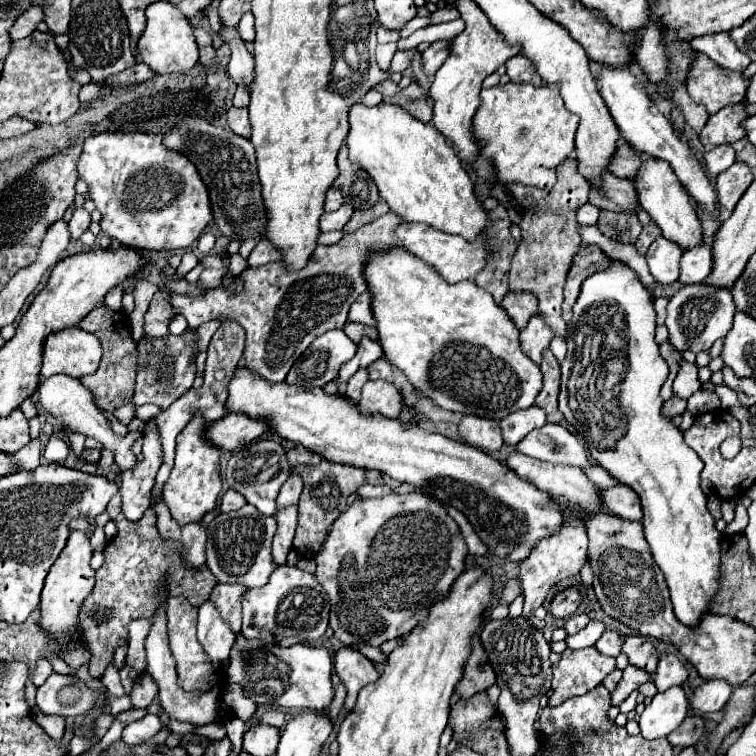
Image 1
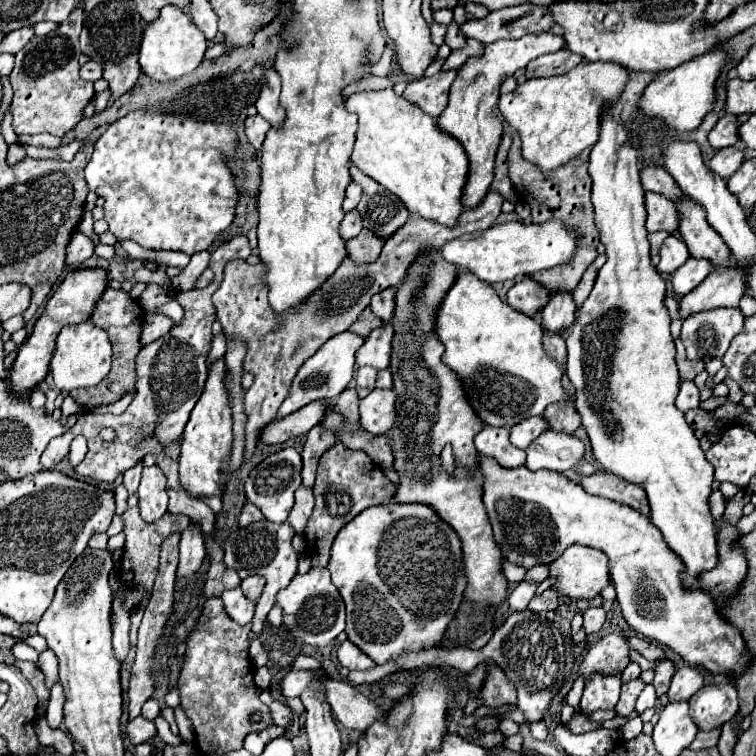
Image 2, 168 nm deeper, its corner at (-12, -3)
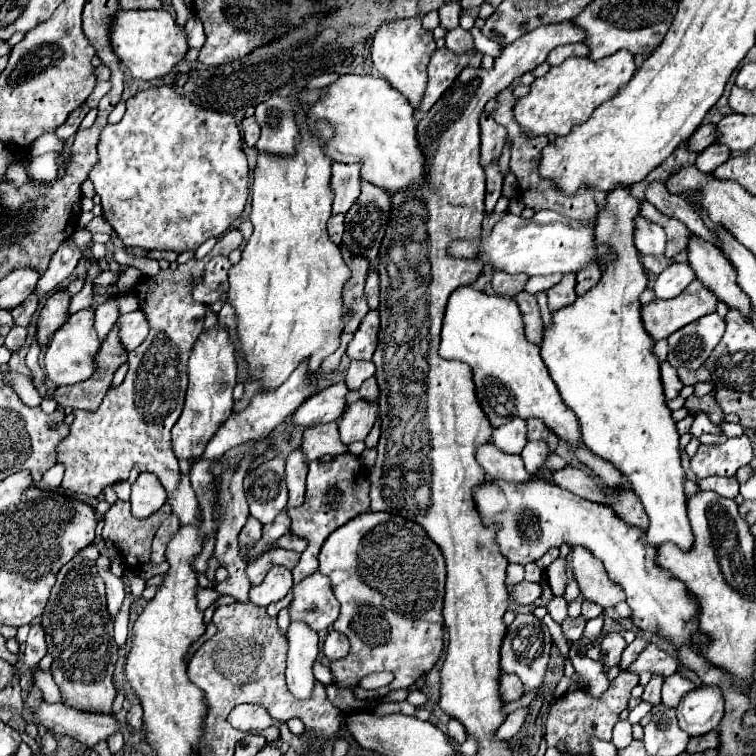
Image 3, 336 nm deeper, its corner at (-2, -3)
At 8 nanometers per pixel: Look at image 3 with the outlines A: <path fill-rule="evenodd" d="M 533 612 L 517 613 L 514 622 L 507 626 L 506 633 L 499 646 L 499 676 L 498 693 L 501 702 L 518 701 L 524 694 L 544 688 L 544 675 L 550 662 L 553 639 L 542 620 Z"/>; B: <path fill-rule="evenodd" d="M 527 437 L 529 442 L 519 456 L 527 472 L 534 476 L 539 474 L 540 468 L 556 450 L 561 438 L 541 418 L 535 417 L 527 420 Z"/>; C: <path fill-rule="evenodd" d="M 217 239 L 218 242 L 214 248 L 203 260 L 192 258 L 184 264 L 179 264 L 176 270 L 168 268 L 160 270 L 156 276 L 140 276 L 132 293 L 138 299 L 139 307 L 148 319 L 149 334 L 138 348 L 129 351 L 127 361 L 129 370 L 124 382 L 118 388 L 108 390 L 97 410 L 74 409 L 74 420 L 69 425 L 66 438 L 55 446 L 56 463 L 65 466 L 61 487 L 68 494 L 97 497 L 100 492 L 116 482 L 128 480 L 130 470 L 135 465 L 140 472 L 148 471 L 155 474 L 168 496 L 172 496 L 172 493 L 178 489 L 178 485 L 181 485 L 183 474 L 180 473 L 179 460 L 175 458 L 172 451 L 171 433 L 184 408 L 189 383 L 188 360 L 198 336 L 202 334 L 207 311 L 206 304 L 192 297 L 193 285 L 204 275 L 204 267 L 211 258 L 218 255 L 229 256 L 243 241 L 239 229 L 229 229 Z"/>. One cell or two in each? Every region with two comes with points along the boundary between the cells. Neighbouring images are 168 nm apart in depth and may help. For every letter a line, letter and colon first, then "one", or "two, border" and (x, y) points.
A: two, border (501, 673), (514, 674), (522, 684), (523, 694)
B: two, border (529, 441), (544, 440), (553, 451)
C: one

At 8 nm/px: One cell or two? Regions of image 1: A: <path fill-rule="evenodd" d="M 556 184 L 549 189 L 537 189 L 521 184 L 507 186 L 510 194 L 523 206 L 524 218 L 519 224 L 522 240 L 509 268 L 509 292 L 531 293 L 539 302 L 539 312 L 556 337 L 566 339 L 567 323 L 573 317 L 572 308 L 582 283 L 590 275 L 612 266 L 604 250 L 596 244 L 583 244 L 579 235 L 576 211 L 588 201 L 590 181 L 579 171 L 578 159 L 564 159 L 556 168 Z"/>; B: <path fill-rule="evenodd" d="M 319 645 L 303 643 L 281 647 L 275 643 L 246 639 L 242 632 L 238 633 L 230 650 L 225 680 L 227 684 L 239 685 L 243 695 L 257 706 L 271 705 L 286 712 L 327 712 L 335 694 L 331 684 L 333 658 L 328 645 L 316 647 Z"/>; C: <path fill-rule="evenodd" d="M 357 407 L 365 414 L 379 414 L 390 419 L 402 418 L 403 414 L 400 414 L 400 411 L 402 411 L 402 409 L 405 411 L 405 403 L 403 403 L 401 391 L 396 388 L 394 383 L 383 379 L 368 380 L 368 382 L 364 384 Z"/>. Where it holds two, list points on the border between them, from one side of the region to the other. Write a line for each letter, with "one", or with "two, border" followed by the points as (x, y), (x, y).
A: two, border (583, 244), (575, 252), (562, 289), (560, 313), (561, 318), (566, 323)
B: one
C: one

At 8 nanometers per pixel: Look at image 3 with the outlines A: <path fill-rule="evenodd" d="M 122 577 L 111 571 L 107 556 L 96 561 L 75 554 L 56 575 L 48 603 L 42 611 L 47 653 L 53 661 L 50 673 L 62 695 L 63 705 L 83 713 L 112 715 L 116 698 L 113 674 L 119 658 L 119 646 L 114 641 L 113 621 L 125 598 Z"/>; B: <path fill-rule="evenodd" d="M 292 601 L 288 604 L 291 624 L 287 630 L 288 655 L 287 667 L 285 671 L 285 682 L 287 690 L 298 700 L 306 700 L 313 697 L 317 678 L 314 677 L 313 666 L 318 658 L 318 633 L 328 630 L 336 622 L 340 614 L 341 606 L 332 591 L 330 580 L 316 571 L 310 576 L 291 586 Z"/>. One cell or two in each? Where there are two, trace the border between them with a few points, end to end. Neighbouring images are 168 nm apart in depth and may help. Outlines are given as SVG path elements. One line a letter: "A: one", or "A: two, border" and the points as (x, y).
A: two, border (96, 561), (97, 574), (104, 582), (107, 612), (112, 621)
B: two, border (291, 622), (302, 621), (316, 633)

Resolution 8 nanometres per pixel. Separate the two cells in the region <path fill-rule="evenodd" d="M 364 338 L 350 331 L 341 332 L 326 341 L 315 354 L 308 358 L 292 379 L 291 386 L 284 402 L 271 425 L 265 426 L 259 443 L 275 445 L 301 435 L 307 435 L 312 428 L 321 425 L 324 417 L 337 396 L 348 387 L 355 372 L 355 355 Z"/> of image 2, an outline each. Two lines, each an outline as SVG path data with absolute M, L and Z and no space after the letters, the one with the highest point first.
M350 331L341 332L326 341L315 354L308 358L298 373L292 379L291 386L284 402L277 412L276 419L282 419L293 412L300 410L304 406L315 400L331 399L334 401L337 396L348 387L355 372L355 355L360 345L364 344L364 338Z
M331 399L315 400L289 416L274 419L271 425L264 427L259 443L275 445L285 443L290 438L307 435L312 428L321 425L332 402Z

